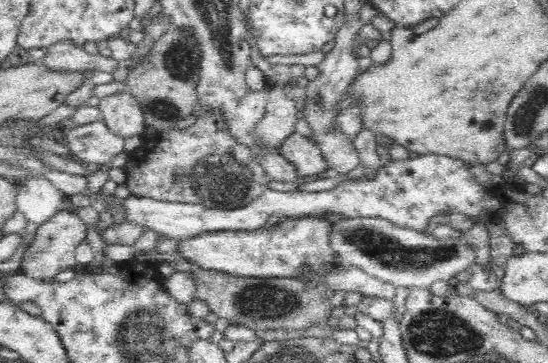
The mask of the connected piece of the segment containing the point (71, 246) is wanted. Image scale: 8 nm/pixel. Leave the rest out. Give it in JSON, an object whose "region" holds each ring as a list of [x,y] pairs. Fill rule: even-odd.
{"region":[[[64,209],[45,221],[23,253],[19,273],[38,282],[54,281],[56,275],[81,264],[76,260],[76,246],[85,238],[86,226],[76,214]]]}

